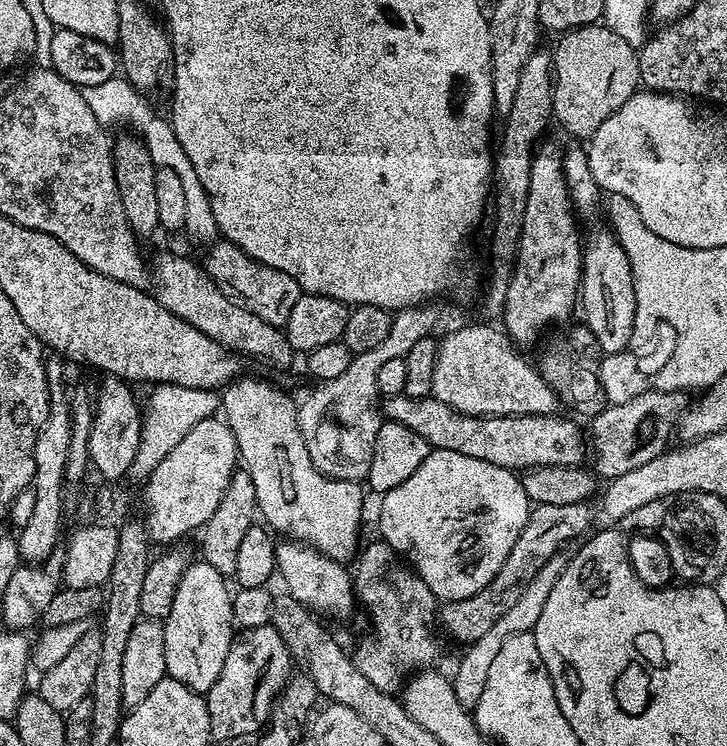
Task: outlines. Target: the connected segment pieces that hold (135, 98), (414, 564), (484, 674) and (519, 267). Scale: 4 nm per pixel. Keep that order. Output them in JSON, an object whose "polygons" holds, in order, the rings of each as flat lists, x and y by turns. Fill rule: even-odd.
{"polygons":[[[120,74,110,77,107,84,82,88,80,93,82,98,86,98,86,106,90,106,94,118,98,118,98,122,105,130,112,130,115,124,129,124,132,127,129,129,144,141,146,150,150,152,150,158,153,159,157,168,169,168,174,170,174,174,178,174,186,198,186,222,184,223,186,232,189,232,196,240,215,241,218,233,214,222,212,203,206,194,206,186,202,186,202,182,198,182,198,173,194,171,194,165,186,155,186,150,182,150,182,142,178,142,178,134,174,134,171,123,165,117,163,120,144,101,147,99,142,93]],[[438,448,429,451,422,466,402,486,394,486,394,490,383,493,379,500,379,539,407,561,440,602,470,598,470,594,478,594,498,574,502,562,506,562,506,554,514,550,518,534,528,524,530,511,530,501,515,471]],[[561,550,554,553,550,562,546,562,546,566,542,566,542,570,538,570,538,574,534,574,534,578,522,590,513,608,508,613,502,614,502,618,498,618,498,622,494,622,490,631,482,634,482,638,478,638,478,642,467,645,463,649,464,657,461,658,456,673,451,673,450,679,454,686,454,694,458,694,458,702,462,702,464,708,475,709,478,698,482,698,482,690,486,690,486,678,490,678,490,666,494,663,498,650,502,650,502,645,509,638,514,638,514,634,531,632,536,627,538,618,542,615,542,609,546,607,546,598,550,598,550,590,554,590,554,582,558,582,562,570,566,570,569,559,567,551]],[[541,143,532,157,520,245,516,247,516,263,512,265,512,277,506,286,502,328,516,346,534,343,547,328,567,325,580,300,580,279,584,273,582,232,580,236,576,225,578,216,564,177,561,149,548,143]]]}

